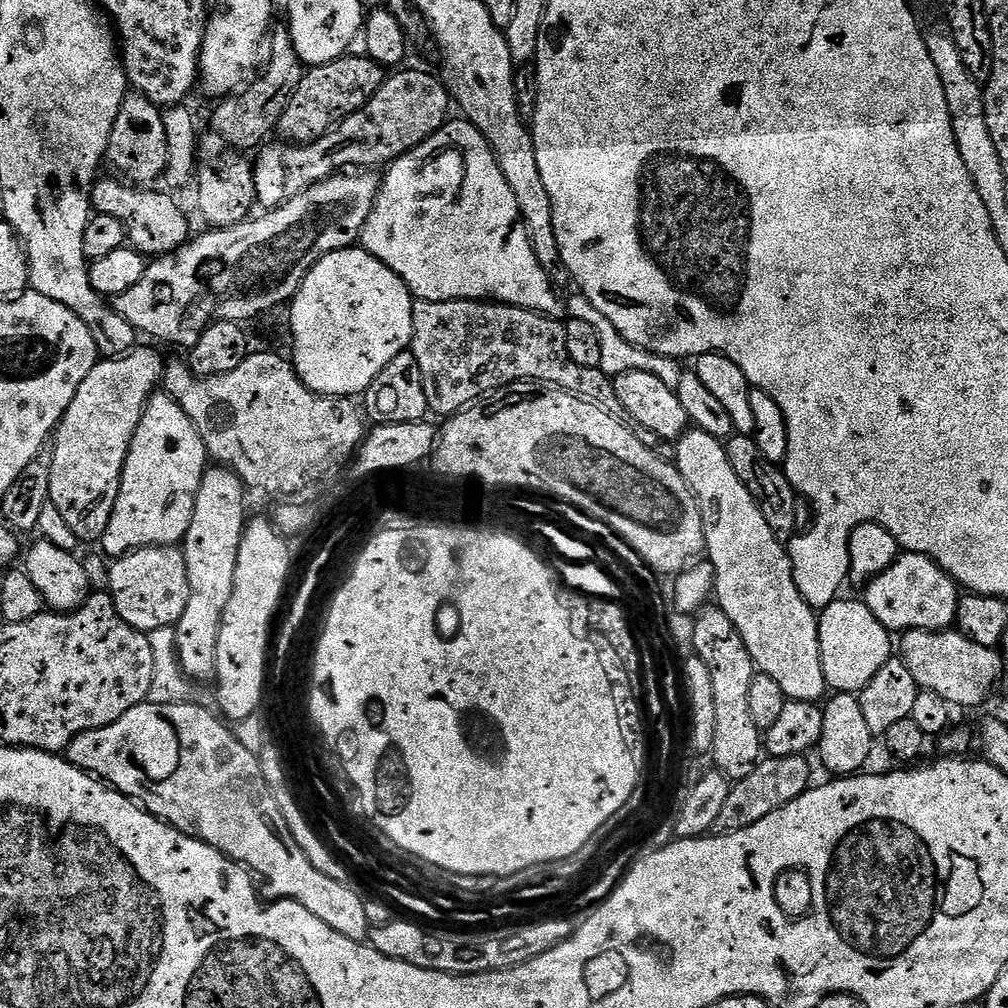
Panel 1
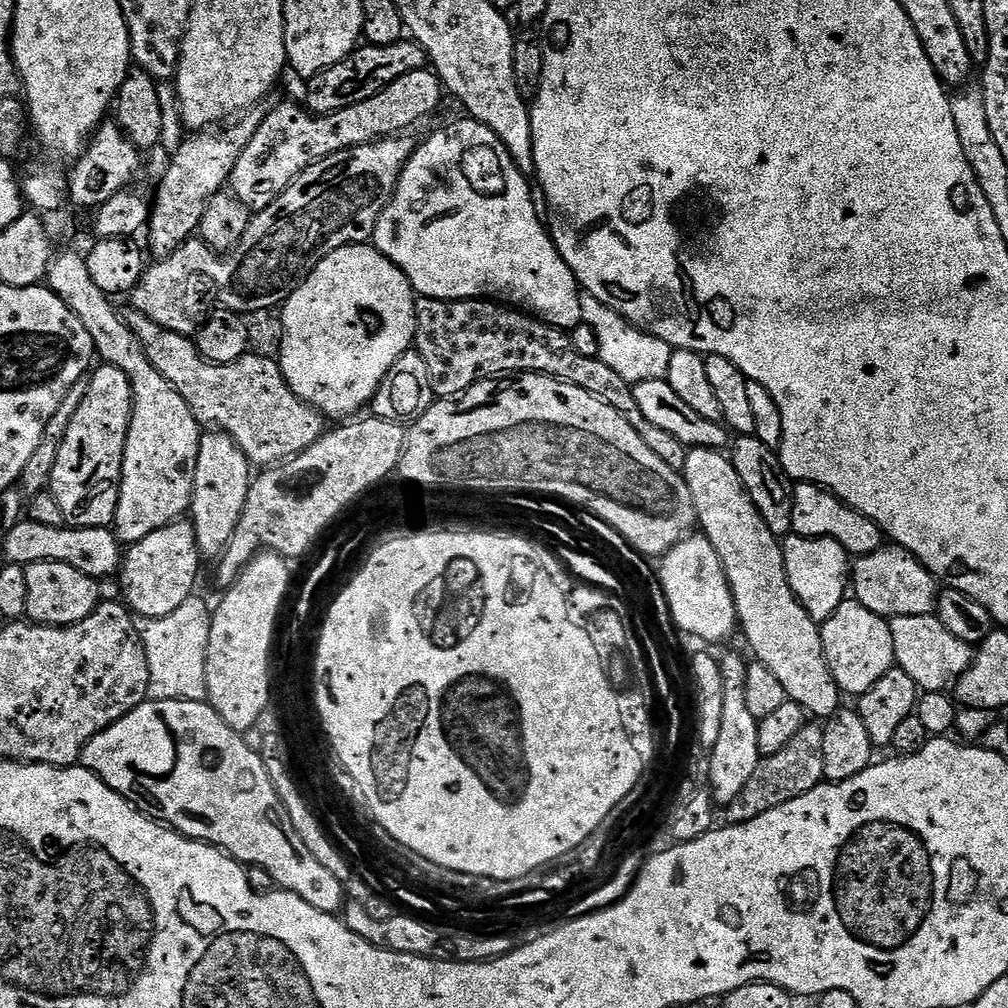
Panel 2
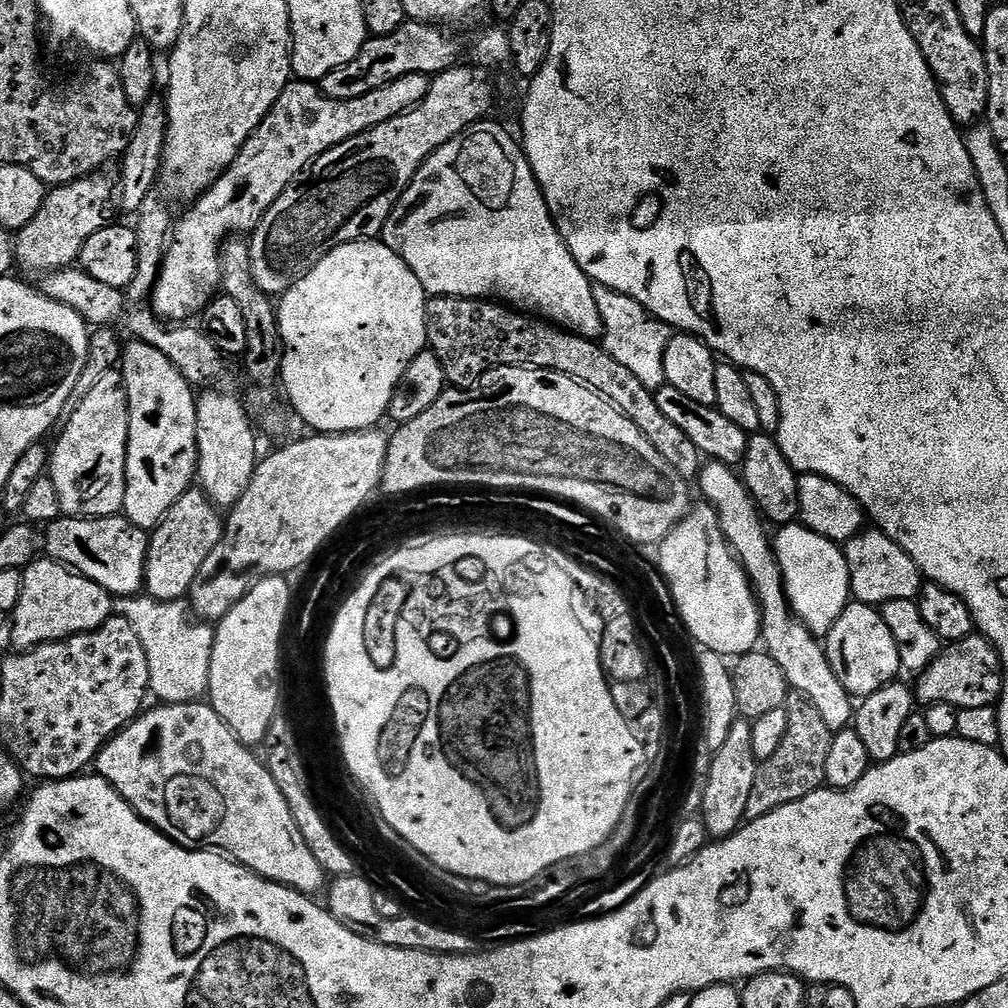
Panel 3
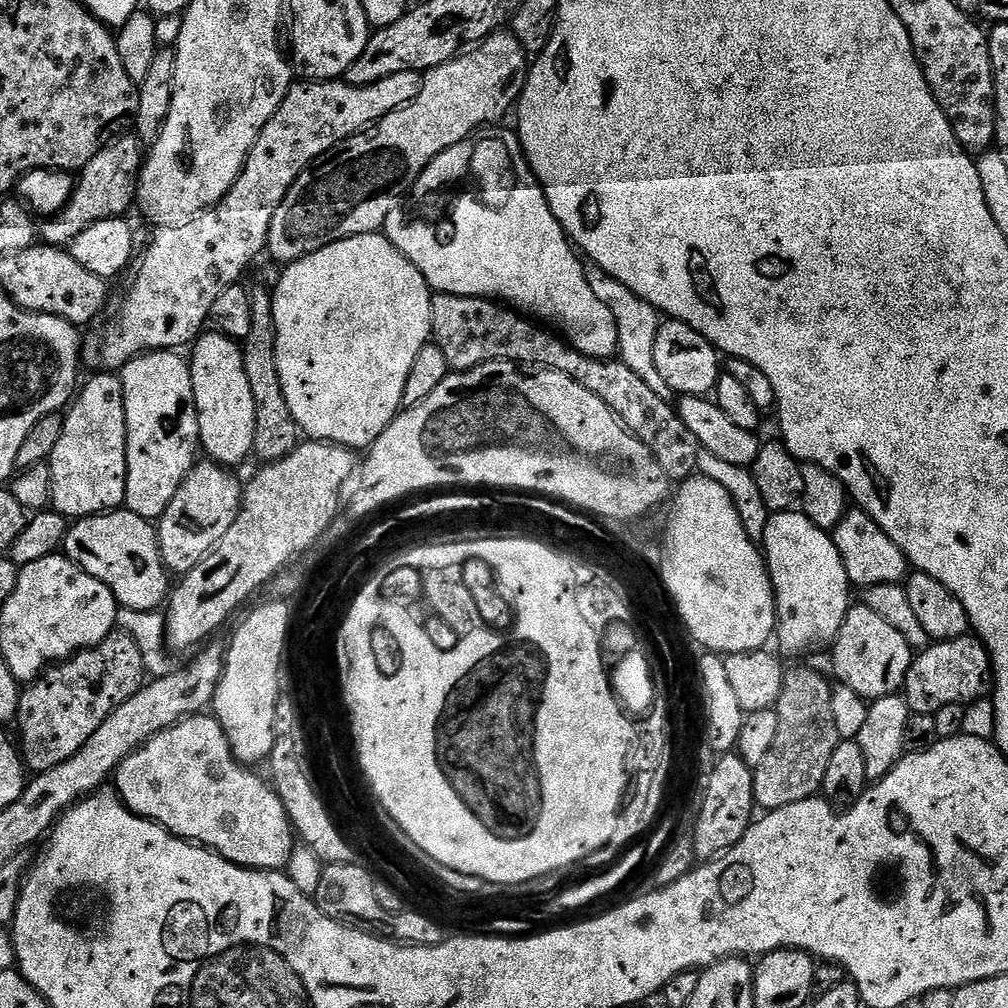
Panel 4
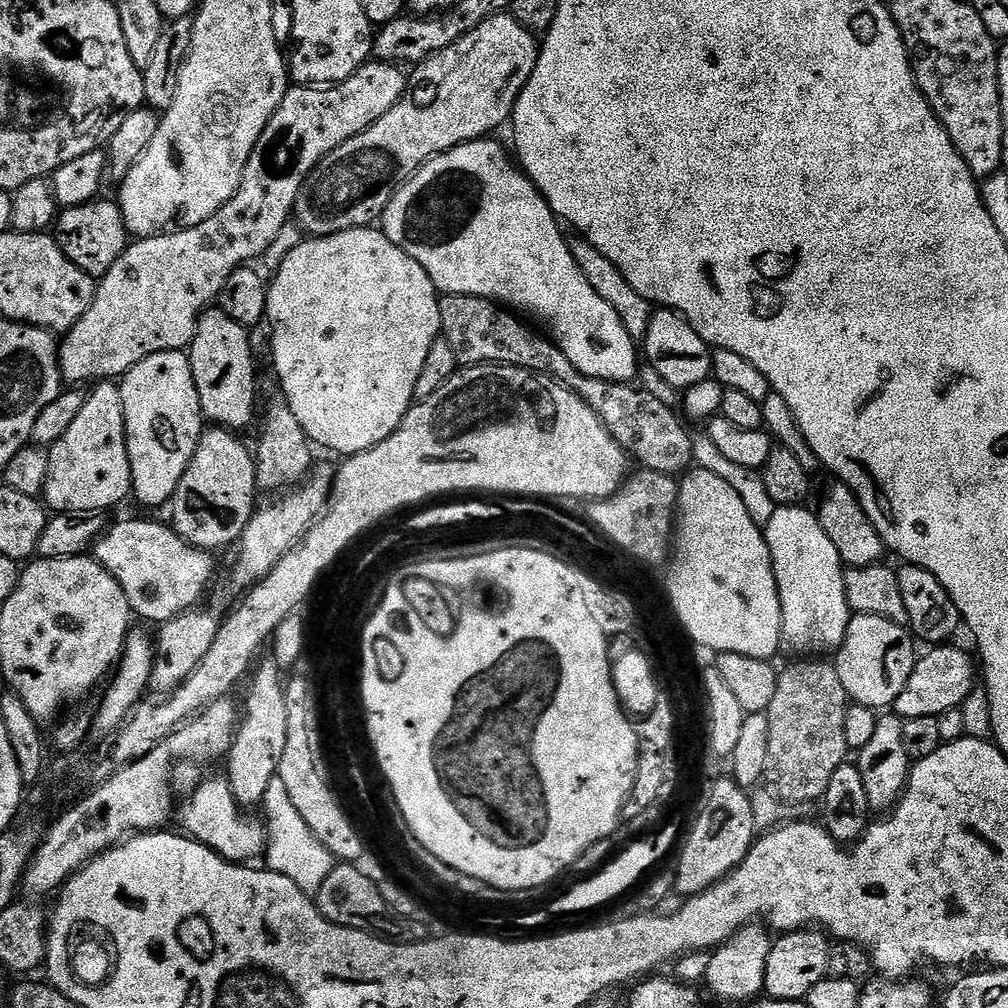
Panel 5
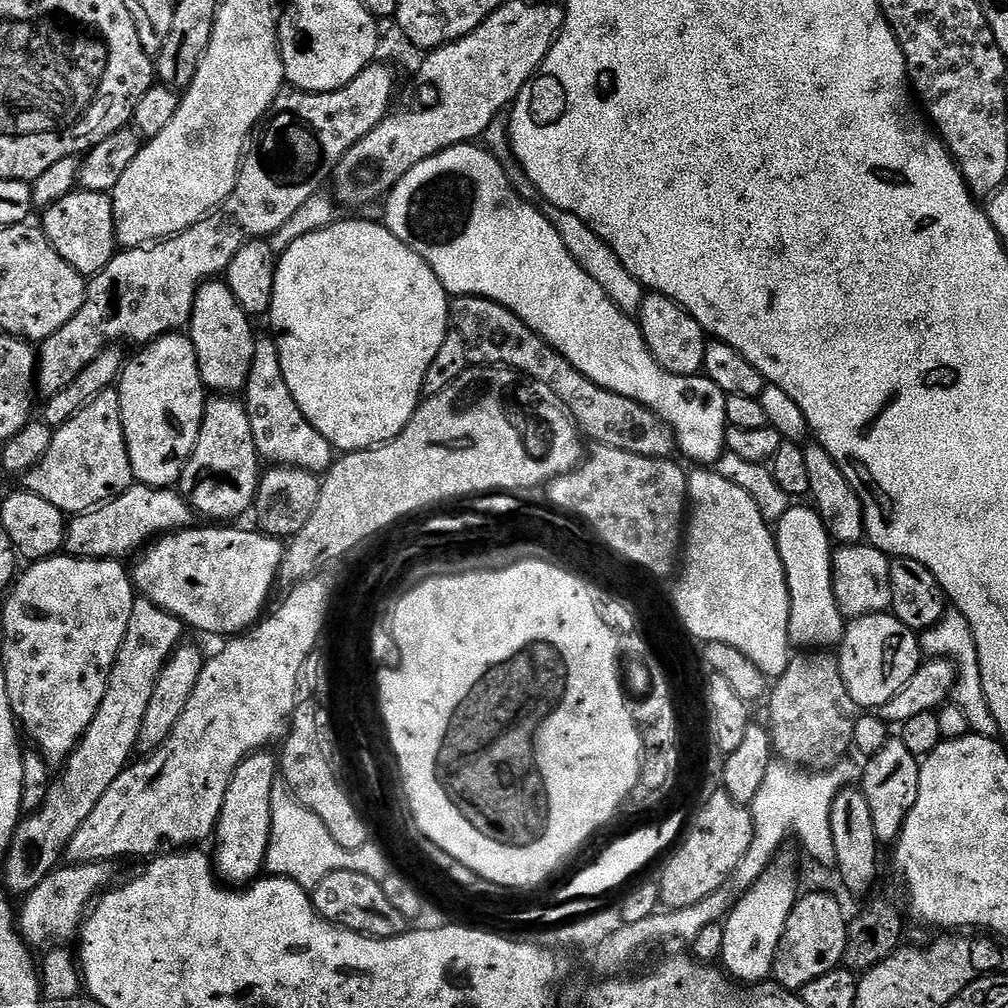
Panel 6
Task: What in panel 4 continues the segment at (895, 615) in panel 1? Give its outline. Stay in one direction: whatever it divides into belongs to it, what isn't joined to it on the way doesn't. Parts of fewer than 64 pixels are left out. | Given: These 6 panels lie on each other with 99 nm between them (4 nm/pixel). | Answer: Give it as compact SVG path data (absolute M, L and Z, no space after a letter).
M855 506L849 507L844 517L830 532L834 546L841 555L848 581L857 589L863 590L882 586L883 584L903 585L910 572L908 558L900 547L870 518L864 509Z

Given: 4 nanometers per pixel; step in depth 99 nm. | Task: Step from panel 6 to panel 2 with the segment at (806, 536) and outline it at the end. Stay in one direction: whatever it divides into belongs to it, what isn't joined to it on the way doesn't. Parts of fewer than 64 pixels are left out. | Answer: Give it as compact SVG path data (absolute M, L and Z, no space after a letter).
M790 534L782 542L784 568L797 600L817 622L828 620L846 599L850 556L840 543L830 538L808 539Z

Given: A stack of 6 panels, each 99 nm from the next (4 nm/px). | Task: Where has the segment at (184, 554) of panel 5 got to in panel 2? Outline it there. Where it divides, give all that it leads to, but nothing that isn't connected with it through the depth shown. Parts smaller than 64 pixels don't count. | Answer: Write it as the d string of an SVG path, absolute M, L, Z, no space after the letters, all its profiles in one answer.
M21 518L18 526L10 530L6 542L2 545L2 552L5 556L3 559L10 564L27 566L34 562L57 560L82 570L82 574L97 578L115 577L122 563L122 544L117 540L112 528L59 528L42 526L42 522L27 518Z

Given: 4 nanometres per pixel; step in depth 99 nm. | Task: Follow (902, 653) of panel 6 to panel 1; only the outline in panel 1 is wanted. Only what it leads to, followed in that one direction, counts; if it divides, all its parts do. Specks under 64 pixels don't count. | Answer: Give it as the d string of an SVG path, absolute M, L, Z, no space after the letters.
M837 598L818 616L822 674L825 685L833 693L858 694L870 682L870 678L874 678L874 674L878 674L878 670L882 670L882 666L893 659L894 640L863 602L844 599Z

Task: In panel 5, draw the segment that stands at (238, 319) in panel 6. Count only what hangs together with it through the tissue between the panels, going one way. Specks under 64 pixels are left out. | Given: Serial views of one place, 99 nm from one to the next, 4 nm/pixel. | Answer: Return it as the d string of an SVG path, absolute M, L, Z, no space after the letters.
M209 310L200 317L200 321L196 327L196 336L192 340L190 351L188 352L188 361L192 367L192 373L194 374L194 386L198 386L198 398L200 399L200 408L204 412L205 421L229 430L248 428L252 424L252 419L254 419L255 416L257 419L258 416L258 400L256 404L256 362L252 358L252 340L248 336L251 336L249 329L243 328L238 322L234 322L234 318L230 318L223 310Z

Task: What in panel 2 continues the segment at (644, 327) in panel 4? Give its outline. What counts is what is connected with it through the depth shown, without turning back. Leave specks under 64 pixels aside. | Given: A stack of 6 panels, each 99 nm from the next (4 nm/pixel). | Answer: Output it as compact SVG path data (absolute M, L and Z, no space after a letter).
M582 295L582 318L587 327L592 327L596 335L596 348L599 358L610 366L621 378L633 386L651 380L662 380L667 377L670 370L670 358L673 349L662 338L645 332L642 328L636 328L620 312L615 312L606 302L598 302L598 298Z

